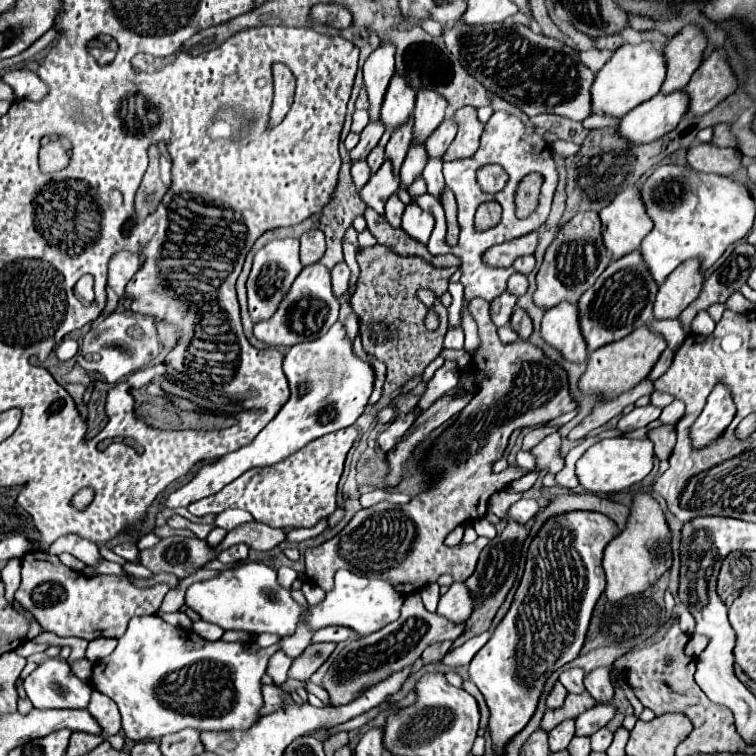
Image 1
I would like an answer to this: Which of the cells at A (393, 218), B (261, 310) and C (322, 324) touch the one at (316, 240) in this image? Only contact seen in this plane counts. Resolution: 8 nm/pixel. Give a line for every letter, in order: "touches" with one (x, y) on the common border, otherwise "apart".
A: apart
B: touches (299, 254)
C: touches (312, 264)

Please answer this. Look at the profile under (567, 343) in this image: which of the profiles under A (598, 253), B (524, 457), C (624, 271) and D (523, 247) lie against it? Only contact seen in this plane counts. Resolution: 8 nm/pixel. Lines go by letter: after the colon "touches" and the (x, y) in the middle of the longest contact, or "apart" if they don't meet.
A: touches (560, 304)
B: apart
C: touches (580, 328)
D: apart

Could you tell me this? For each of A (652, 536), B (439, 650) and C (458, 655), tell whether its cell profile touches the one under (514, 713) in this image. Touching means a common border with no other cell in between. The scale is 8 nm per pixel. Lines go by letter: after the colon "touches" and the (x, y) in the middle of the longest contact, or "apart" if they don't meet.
A: touches (601, 561)
B: apart
C: touches (479, 651)

